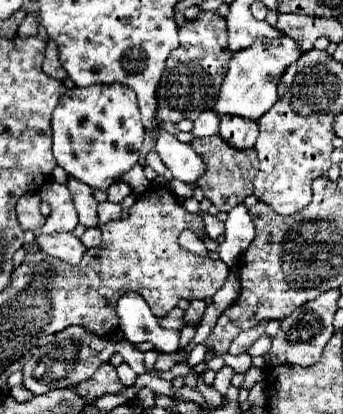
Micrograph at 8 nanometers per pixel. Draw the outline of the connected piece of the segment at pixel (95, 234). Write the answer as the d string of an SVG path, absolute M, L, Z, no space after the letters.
M94 227L94 229L86 229L84 235L80 237L80 241L86 245L86 247L98 247L102 243L102 235L100 235L100 229Z

